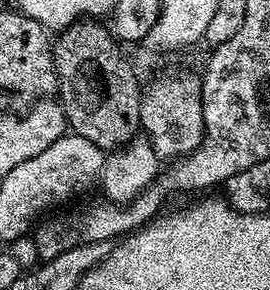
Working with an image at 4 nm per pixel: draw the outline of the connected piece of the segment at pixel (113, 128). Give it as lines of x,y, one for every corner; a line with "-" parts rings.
76,20
54,39
55,75
59,81
57,98
67,118
68,127
74,133
85,136
85,140
93,140
97,148
105,152
118,150
126,142
140,133
141,127
141,82
131,71
129,63
123,59
120,43
113,37
110,29
99,20

